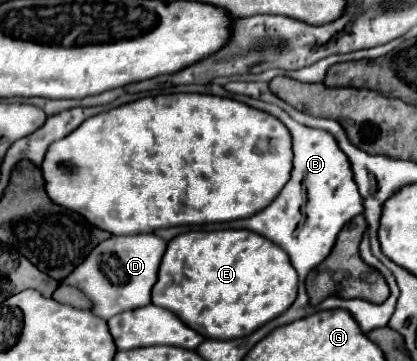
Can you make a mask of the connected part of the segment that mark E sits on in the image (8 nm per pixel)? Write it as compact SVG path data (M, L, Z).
M220 230L220 232L186 232L168 242L168 250L158 270L158 282L152 290L152 304L172 310L184 324L200 332L204 338L232 340L252 334L268 320L286 312L296 300L298 274L290 264L288 254L268 238L250 230Z

